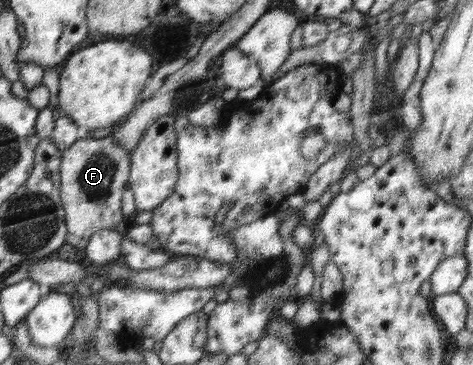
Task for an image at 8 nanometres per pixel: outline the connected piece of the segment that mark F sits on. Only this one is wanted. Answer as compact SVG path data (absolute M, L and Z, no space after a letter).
M86 136L63 151L59 169L59 196L65 211L67 248L76 248L80 254L90 237L102 229L116 229L124 220L121 201L129 181L131 156L129 151L110 136Z

